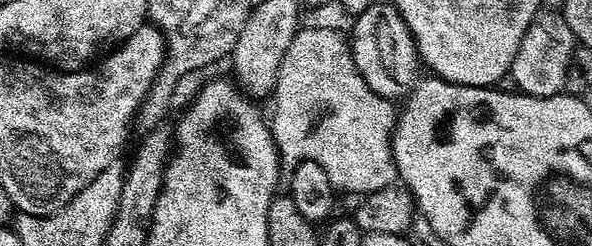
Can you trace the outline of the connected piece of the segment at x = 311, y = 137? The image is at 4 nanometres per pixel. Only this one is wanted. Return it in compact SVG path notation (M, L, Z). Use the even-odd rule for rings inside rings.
M299 28L296 36L292 39L292 43L288 43L288 51L284 51L284 59L280 59L280 71L278 78L274 84L272 94L272 102L274 101L274 121L269 122L270 131L274 135L274 145L278 148L279 158L284 159L287 166L293 167L299 161L311 161L312 163L320 163L320 167L324 167L324 172L328 174L328 179L334 184L335 190L346 193L360 193L359 195L367 195L372 192L380 191L381 188L395 184L398 177L398 169L394 165L394 127L396 124L396 109L394 113L394 105L383 94L370 86L364 80L354 57L350 54L350 43L345 36L342 37L334 29L306 29Z

